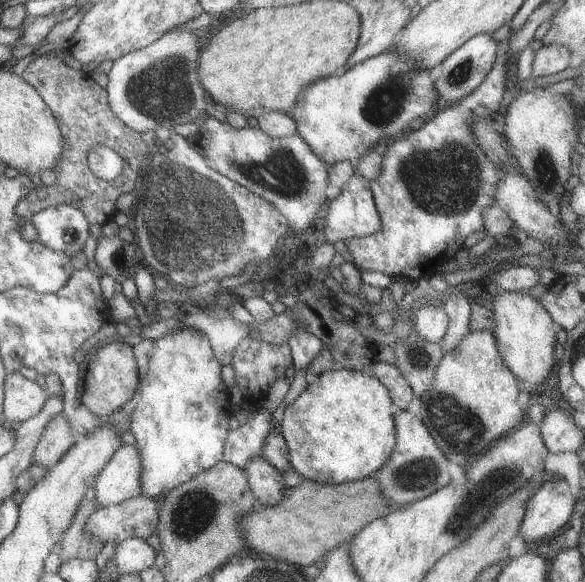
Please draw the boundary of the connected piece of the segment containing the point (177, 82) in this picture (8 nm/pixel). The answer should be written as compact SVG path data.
M171 30L151 44L113 61L111 68L106 72L107 86L104 89L111 112L122 124L137 133L155 131L158 127L172 132L175 125L195 121L198 117L202 119L209 100L199 83L196 67L197 56L204 43L205 39L193 36L189 30Z

